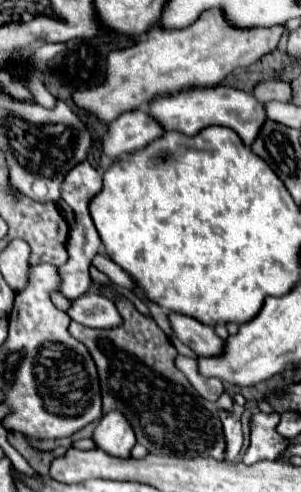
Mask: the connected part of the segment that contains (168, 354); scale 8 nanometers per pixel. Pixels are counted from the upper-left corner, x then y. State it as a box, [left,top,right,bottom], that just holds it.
[70,302,224,458]

